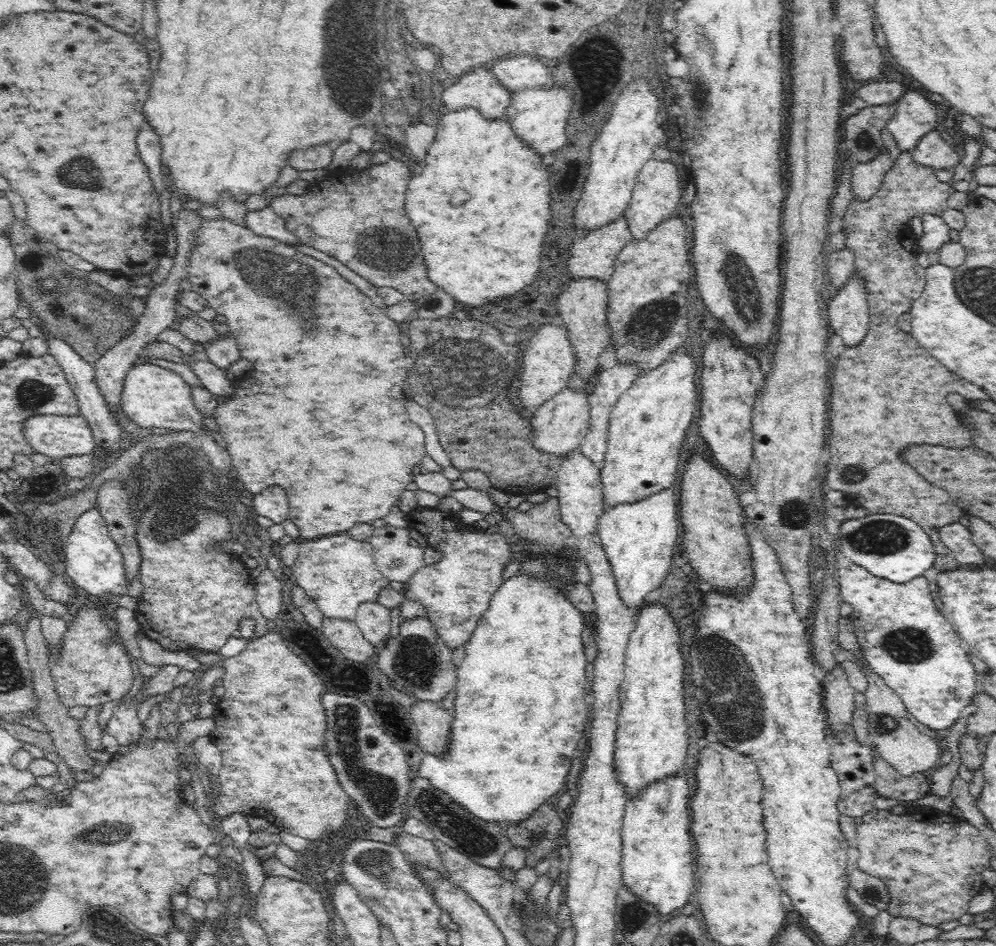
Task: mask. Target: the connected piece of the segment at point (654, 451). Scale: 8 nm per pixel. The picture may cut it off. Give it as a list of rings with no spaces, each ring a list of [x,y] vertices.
[[[684,346],[647,371],[640,371],[611,406],[608,442],[601,467],[603,502],[633,501],[676,478],[682,440],[696,412],[696,362]]]

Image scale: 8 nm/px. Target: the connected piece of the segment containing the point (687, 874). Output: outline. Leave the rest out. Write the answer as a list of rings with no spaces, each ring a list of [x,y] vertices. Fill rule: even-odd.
[[[682,772],[646,783],[625,802],[622,817],[622,882],[656,905],[660,917],[677,913],[692,892],[692,842],[688,832],[690,784]]]

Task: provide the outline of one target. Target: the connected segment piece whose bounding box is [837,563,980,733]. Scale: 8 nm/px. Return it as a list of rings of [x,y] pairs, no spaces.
[[[852,563],[837,569],[837,581],[843,602],[852,606],[849,618],[856,623],[862,658],[866,660],[869,670],[884,681],[884,685],[901,699],[907,711],[920,724],[941,733],[952,726],[964,708],[973,703],[974,696],[979,692],[980,676],[974,670],[954,628],[936,608],[926,578],[916,577],[908,582],[896,583],[877,577],[866,568]]]

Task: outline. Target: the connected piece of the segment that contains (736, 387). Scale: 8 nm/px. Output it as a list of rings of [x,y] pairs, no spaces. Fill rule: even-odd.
[[[725,336],[714,338],[710,346],[706,345],[702,356],[702,404],[700,404],[700,436],[706,442],[712,460],[730,476],[746,478],[753,474],[751,431],[751,412],[756,396],[765,384],[765,368],[743,347],[736,346]]]

